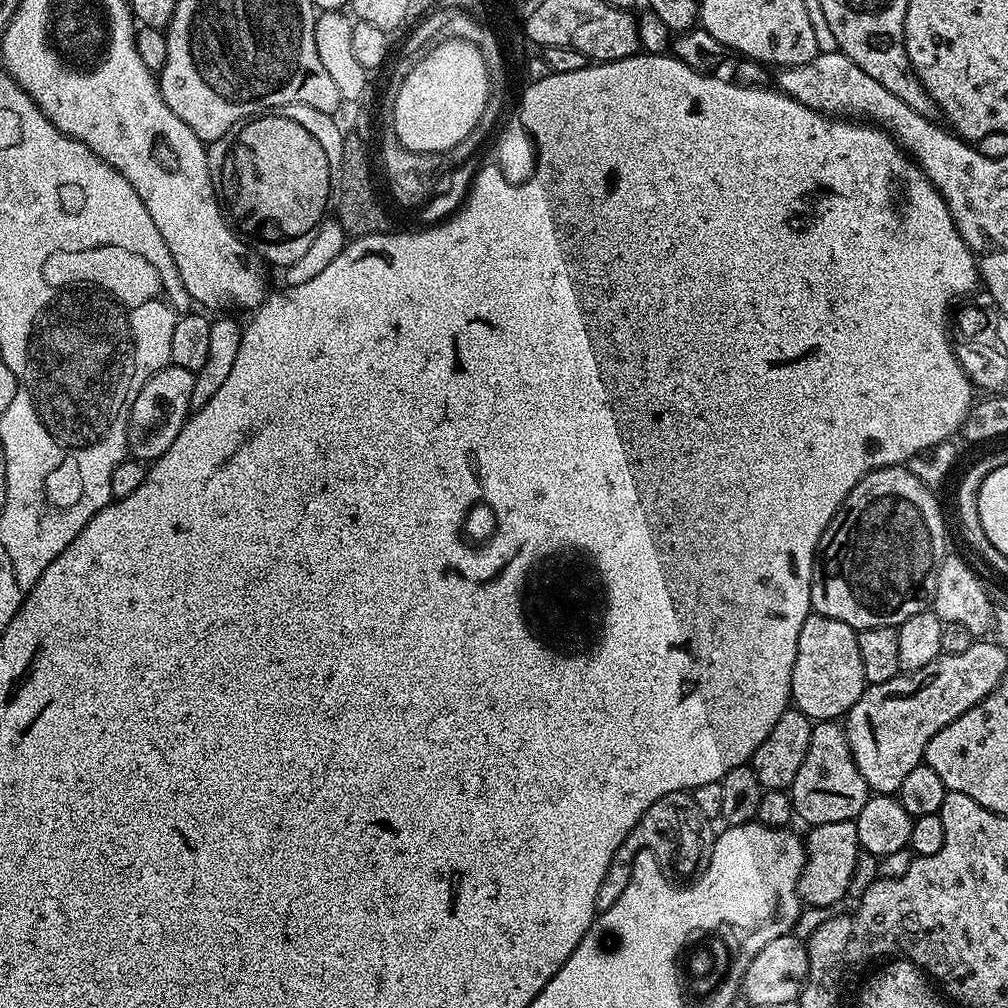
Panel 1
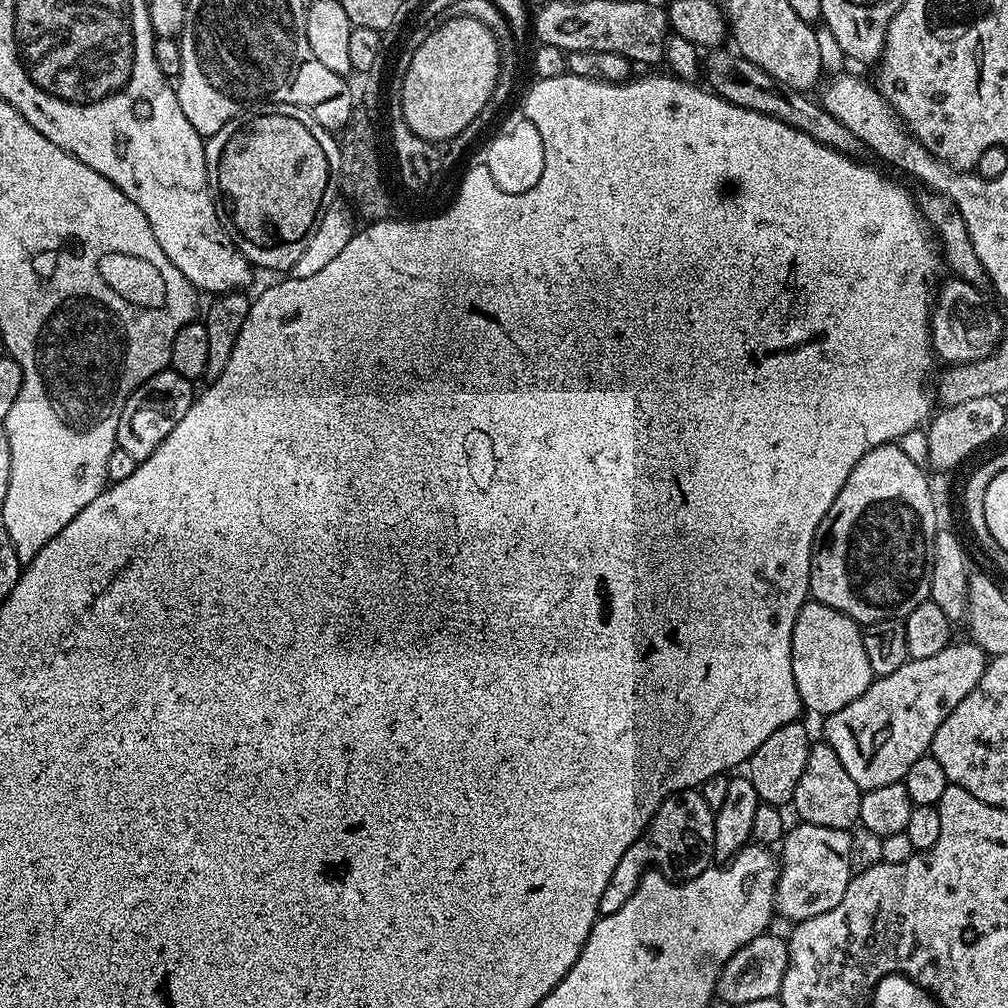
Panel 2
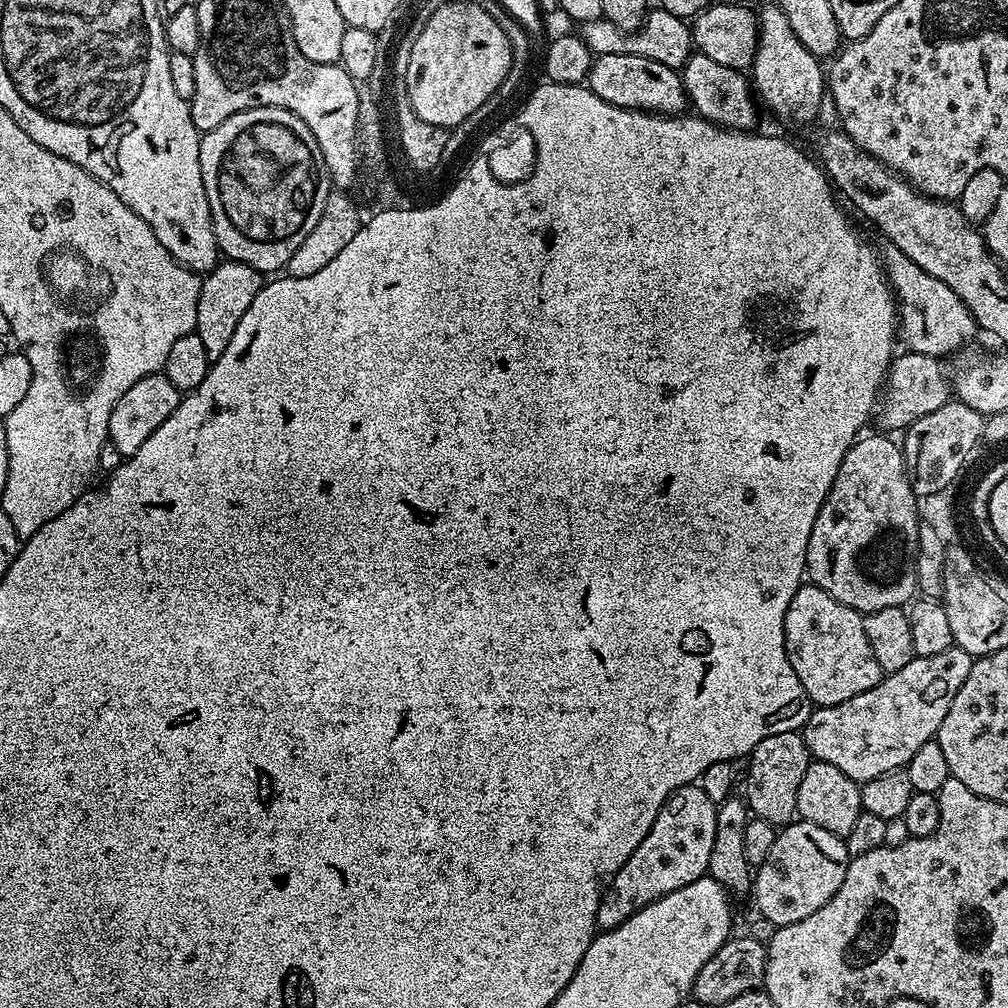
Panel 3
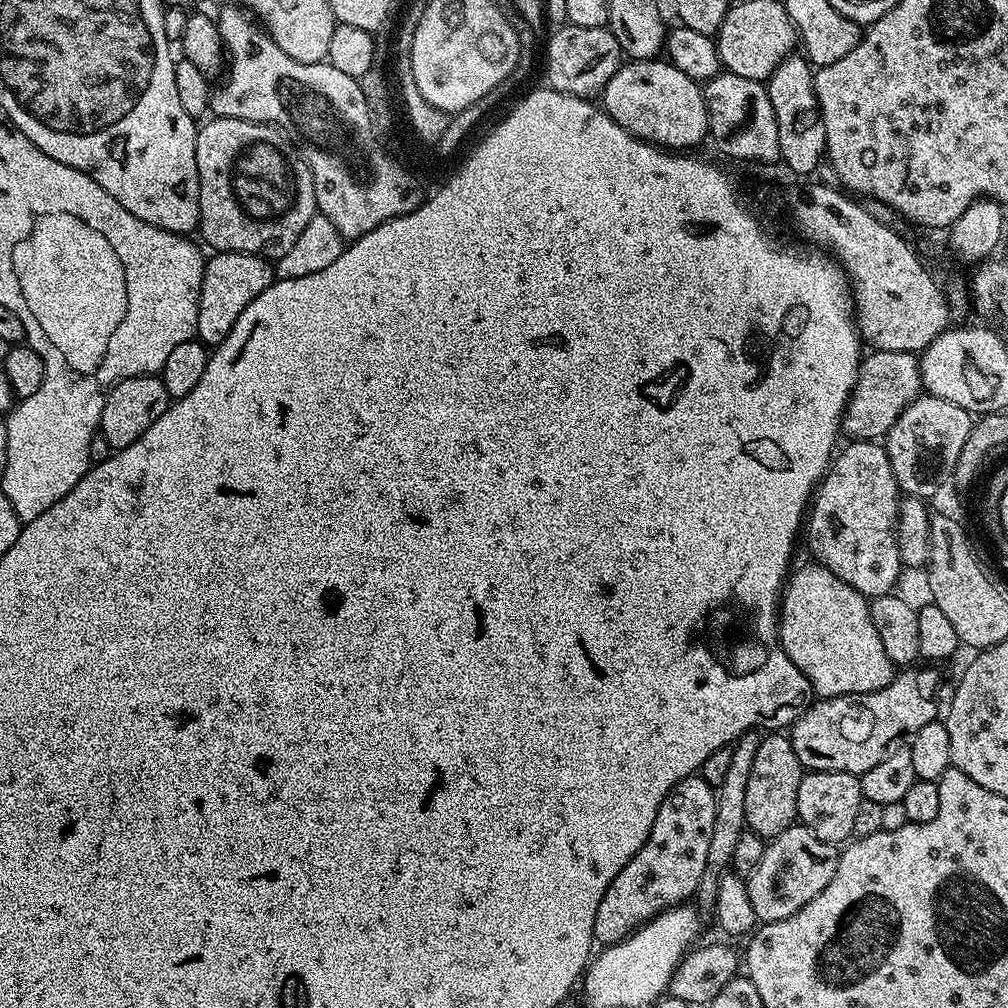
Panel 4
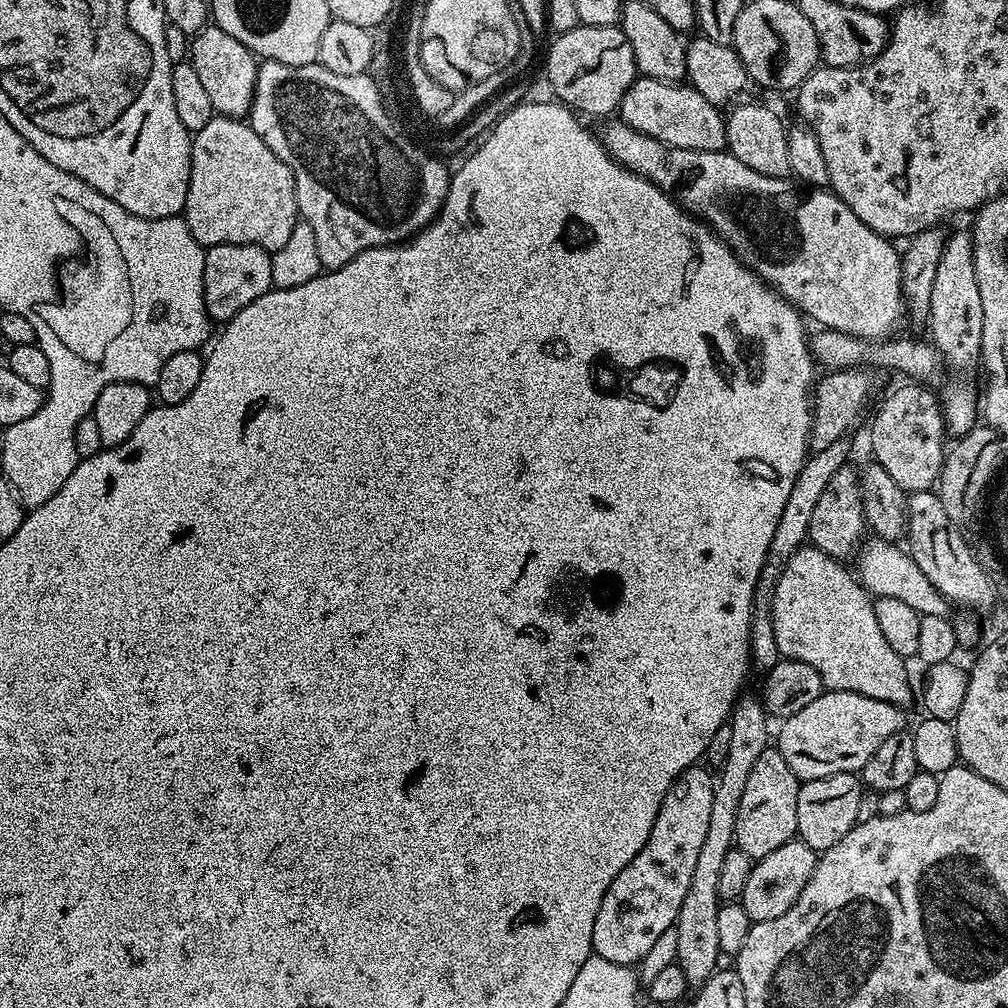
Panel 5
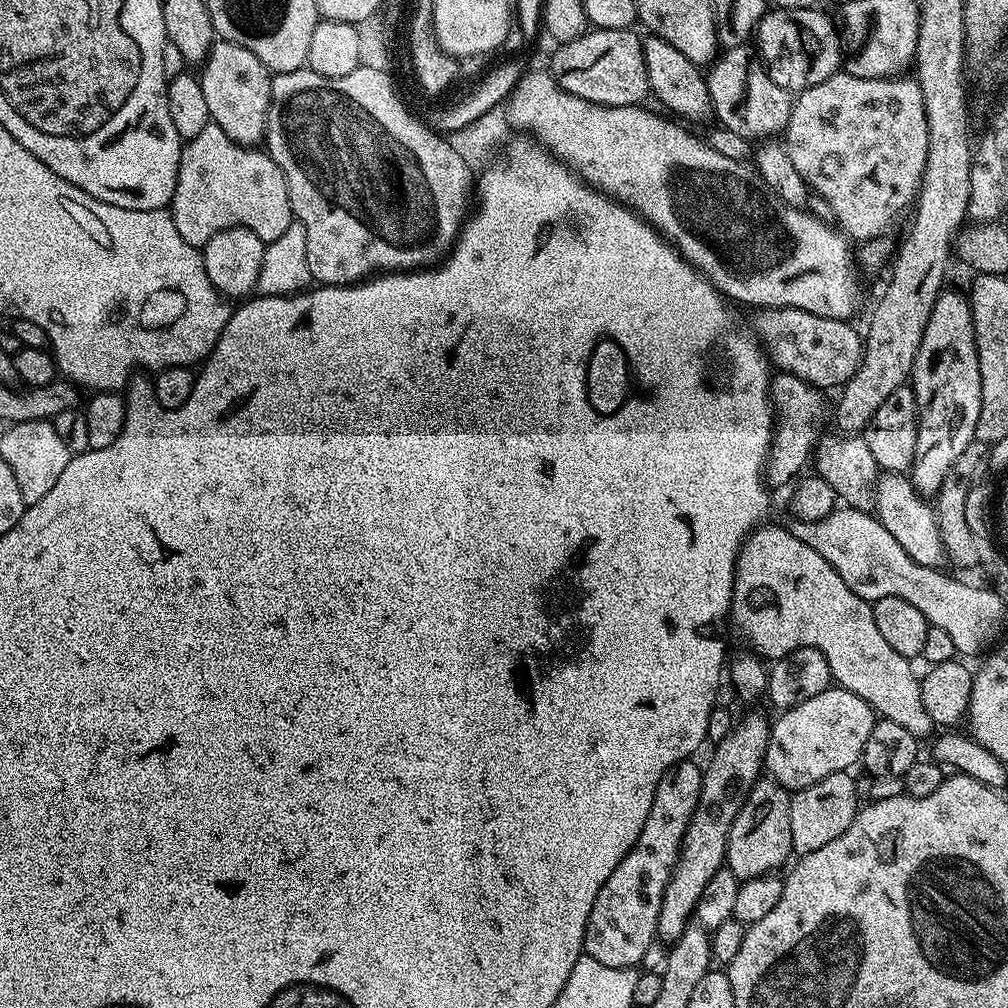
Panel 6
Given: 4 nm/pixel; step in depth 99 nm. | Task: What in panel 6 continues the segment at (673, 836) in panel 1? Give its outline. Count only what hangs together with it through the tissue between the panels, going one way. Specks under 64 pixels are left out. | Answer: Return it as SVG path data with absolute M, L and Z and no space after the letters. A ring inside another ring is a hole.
M689 758L681 760L680 763L672 765L666 770L664 777L658 782L656 793L654 794L654 806L650 806L650 814L646 818L646 826L642 826L642 834L638 834L638 842L626 854L626 858L622 858L622 862L618 862L618 866L614 870L614 874L610 874L610 878L606 878L606 882L602 886L602 890L598 890L598 898L594 898L594 906L590 910L590 918L586 922L586 934L584 935L584 952L590 958L594 958L598 962L602 962L602 966L614 966L615 968L630 968L639 965L639 960L647 954L652 948L652 940L657 939L656 927L658 926L658 916L660 907L664 898L664 885L670 882L672 871L676 866L677 860L680 859L680 849L684 845L684 835L692 822L692 815L700 802L700 791L704 785L704 774L701 765L695 764L695 759Z

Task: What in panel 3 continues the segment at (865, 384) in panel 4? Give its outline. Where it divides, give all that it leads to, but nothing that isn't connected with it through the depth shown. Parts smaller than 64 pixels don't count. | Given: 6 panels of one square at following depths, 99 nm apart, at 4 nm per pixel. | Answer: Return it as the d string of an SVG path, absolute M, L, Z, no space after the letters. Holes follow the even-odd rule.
M907 350L901 353L901 356L899 353L888 367L882 399L874 416L874 424L880 427L877 429L888 434L906 430L911 424L918 422L918 418L926 418L926 414L934 414L938 406L948 403L954 392L953 381L944 373L945 361L941 357Z

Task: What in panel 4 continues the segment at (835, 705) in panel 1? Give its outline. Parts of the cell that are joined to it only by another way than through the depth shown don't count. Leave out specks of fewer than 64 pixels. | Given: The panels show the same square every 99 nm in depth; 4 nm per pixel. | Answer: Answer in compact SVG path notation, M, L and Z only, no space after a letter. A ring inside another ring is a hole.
M809 562L805 568L795 572L796 569L783 589L778 605L778 644L783 655L788 656L798 670L802 670L809 689L823 698L866 694L885 688L893 678L894 666L890 658L886 658L886 650L878 638L878 630L874 630L874 622L870 622L869 597L858 594L858 590L846 586L846 582L815 562Z

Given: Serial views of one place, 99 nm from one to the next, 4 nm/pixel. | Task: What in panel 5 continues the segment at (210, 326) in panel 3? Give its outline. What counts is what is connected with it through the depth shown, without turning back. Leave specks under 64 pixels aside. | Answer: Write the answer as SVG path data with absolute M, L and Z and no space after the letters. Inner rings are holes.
M219 244L204 254L204 305L209 321L234 319L250 302L262 298L273 287L272 256L253 244Z

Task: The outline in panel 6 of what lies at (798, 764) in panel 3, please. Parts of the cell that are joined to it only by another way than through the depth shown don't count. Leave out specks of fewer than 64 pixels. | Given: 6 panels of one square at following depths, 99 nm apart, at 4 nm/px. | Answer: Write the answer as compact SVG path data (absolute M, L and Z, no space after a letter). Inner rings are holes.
M761 778L752 787L728 835L726 866L734 870L740 881L767 876L789 863L788 855L794 852L790 836L791 805L789 789L783 788L775 778Z

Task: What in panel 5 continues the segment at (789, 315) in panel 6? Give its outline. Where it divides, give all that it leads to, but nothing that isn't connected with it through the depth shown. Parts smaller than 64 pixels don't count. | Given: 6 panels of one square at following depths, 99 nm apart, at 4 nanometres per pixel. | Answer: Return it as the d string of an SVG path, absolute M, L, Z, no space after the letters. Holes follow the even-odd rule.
M820 330L817 333L817 336L815 333L810 340L812 355L823 367L825 364L825 369L828 370L863 368L868 365L881 366L880 364L885 364L886 367L902 372L906 375L904 377L916 382L932 382L928 380L934 379L940 372L942 353L927 339L925 341L893 339L891 342L869 343L869 341L857 336L831 330Z

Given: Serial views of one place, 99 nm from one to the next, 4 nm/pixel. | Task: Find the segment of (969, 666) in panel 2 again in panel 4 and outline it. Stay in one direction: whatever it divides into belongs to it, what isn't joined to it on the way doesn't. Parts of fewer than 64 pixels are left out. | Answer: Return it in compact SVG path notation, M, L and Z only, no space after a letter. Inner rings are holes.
M924 666L921 672L912 672L916 670L900 670L893 675L891 682L885 686L882 690L874 690L873 692L867 692L866 694L850 694L849 696L826 696L817 699L815 702L809 703L805 708L804 713L796 720L796 723L791 725L790 739L794 746L794 754L798 754L798 762L806 770L814 772L849 772L850 775L857 778L860 777L863 772L870 770L870 766L878 766L878 762L882 762L882 758L888 755L890 749L897 743L896 740L899 736L904 738L911 737L913 732L922 730L922 726L926 726L926 722L937 719L938 713L936 713L936 691L940 688L940 676L935 672L935 667Z

